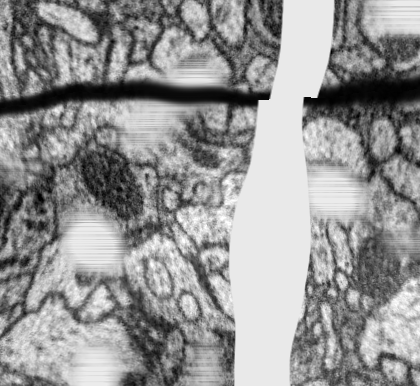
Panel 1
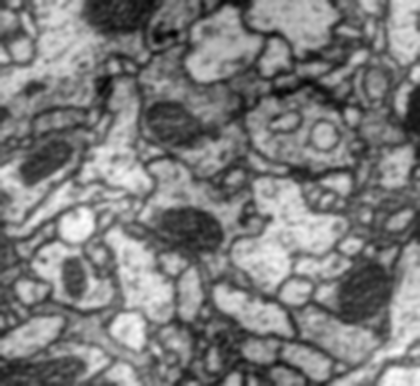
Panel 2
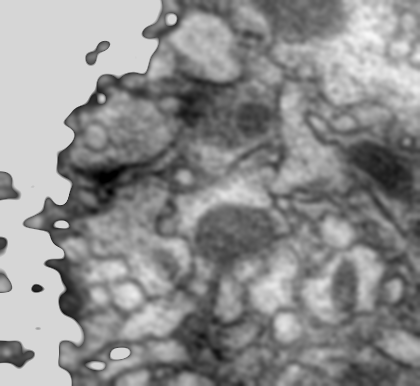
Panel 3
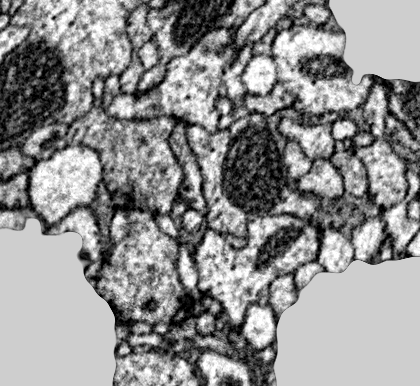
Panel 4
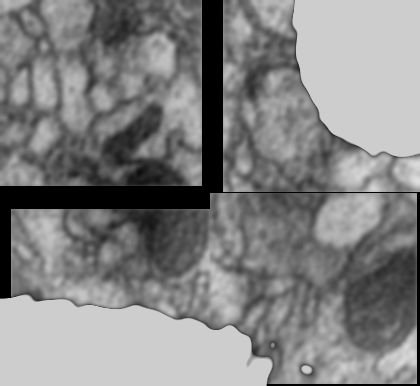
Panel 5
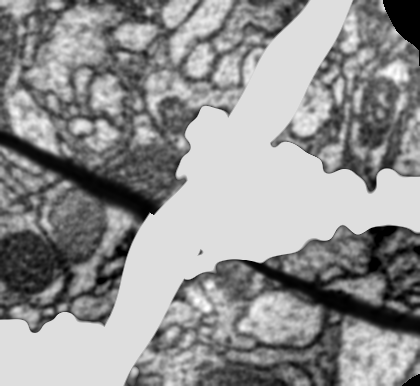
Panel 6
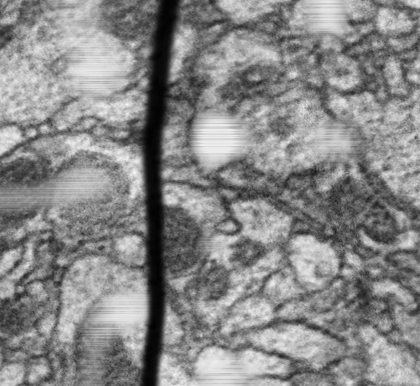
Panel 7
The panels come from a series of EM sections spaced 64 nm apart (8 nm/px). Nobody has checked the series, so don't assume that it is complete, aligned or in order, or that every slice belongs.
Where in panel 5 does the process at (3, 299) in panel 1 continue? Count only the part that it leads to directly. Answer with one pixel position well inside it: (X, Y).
(406, 238)

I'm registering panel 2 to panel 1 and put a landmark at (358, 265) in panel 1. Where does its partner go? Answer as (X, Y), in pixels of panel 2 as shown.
(352, 274)

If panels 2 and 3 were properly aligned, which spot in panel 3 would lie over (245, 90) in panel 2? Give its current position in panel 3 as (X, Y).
(174, 90)

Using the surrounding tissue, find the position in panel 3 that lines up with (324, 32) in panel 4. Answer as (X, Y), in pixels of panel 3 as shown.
(378, 296)

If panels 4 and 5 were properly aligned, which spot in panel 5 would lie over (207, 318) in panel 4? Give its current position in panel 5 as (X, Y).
(233, 67)

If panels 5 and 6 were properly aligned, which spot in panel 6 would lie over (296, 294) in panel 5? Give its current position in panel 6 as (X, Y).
(200, 319)

